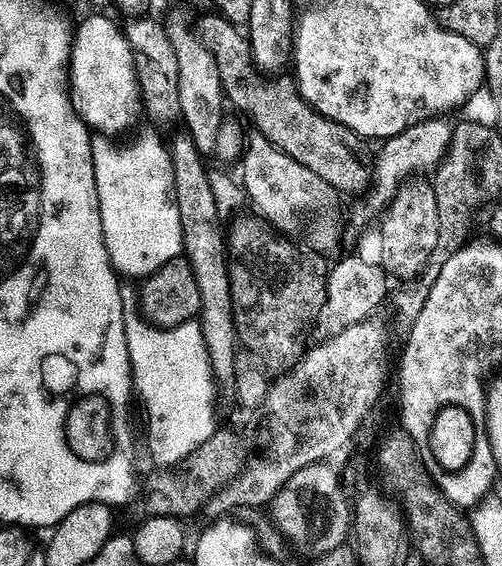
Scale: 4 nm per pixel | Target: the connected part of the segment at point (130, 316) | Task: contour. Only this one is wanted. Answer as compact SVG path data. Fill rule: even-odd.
M123 289L123 322L125 339L131 360L134 386L143 399L147 412L147 449L159 467L175 467L217 428L215 422L215 385L217 378L211 370L211 356L205 343L202 324L186 321L175 327L162 329L144 319L137 309L137 293Z

